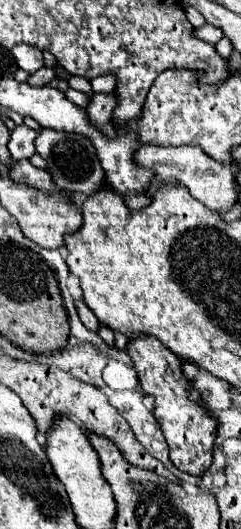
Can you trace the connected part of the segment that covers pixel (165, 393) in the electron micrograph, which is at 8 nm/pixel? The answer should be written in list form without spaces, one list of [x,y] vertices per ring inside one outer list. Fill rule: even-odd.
[[[139,334],[129,338],[127,354],[133,360],[143,392],[153,394],[157,398],[155,418],[159,420],[167,444],[171,448],[171,462],[179,470],[185,470],[189,474],[203,474],[211,464],[217,422],[209,418],[203,410],[199,410],[199,404],[189,398],[189,382],[187,378],[183,378],[179,358],[169,348],[165,348],[155,336],[139,336]]]

